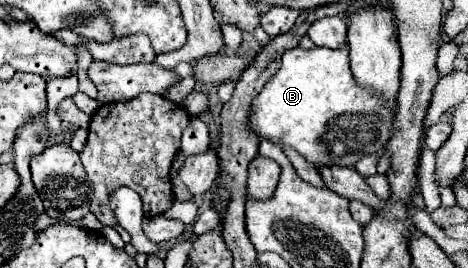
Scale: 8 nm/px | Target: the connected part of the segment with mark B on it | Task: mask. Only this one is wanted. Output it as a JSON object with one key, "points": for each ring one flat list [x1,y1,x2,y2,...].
{"points":[[342,45,338,49,288,49,282,55,278,73,254,99,250,125,262,139,294,147,314,167,328,163,352,167,360,157,386,147,392,119,392,109,372,89,364,89,354,81,348,45]]}

